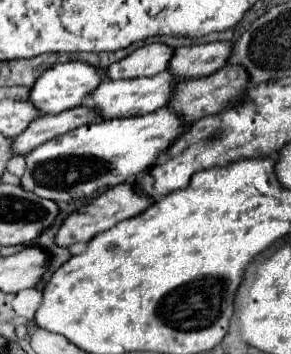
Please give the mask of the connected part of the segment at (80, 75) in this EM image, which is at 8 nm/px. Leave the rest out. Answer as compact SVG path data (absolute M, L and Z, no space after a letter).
M65 62L65 64L57 64L51 70L47 70L45 74L41 74L41 78L37 78L35 86L31 88L29 100L33 102L33 106L37 106L37 110L43 110L43 114L59 114L63 110L81 106L83 100L103 82L107 80L105 70L91 66L87 62Z

